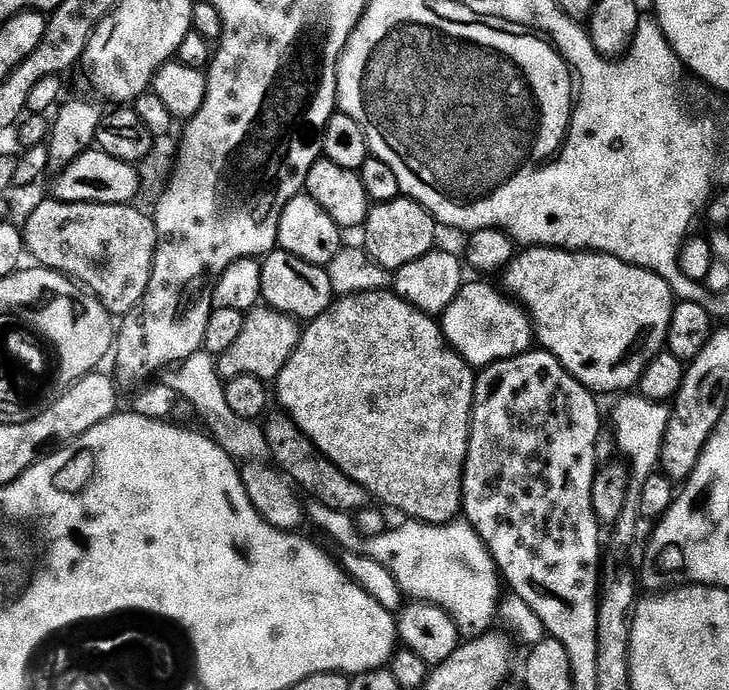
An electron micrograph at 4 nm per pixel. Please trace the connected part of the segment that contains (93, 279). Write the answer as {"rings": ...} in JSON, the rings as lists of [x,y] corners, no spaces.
{"rings":[[[45,198],[41,205],[34,210],[34,214],[30,215],[29,221],[22,227],[22,235],[27,255],[32,255],[33,258],[36,259],[33,261],[35,261],[39,267],[51,268],[79,282],[91,295],[100,300],[102,306],[104,306],[113,317],[123,318],[128,311],[139,306],[140,300],[146,294],[146,290],[150,286],[152,263],[156,257],[156,226],[153,217],[149,215],[148,212],[147,214],[139,212],[136,206],[132,204],[68,204],[64,200]]]}

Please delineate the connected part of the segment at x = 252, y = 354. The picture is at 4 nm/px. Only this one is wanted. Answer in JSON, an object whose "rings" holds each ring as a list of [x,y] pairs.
{"rings":[[[267,306],[253,308],[245,315],[242,334],[238,334],[238,342],[234,342],[234,346],[230,346],[230,350],[226,350],[218,358],[220,375],[225,381],[239,375],[253,375],[263,382],[275,381],[300,344],[301,331],[301,325],[284,312],[275,312]]]}

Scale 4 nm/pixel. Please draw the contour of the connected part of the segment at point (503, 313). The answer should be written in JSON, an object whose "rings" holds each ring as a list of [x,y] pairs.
{"rings":[[[465,283],[442,313],[444,337],[473,369],[483,370],[489,364],[520,356],[533,347],[534,325],[527,311],[515,299],[501,292],[492,284]]]}

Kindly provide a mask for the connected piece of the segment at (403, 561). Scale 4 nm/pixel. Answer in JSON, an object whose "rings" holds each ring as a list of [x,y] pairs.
{"rings":[[[325,504],[311,505],[310,520],[334,543],[341,544],[341,549],[350,552],[360,552],[362,549],[363,555],[374,558],[374,562],[382,562],[382,566],[394,574],[405,597],[438,606],[456,624],[461,637],[485,635],[495,625],[492,623],[498,620],[498,609],[502,604],[502,577],[488,548],[471,524],[404,522],[408,524],[389,527],[381,536],[365,539],[349,513],[330,510],[330,506]]]}

